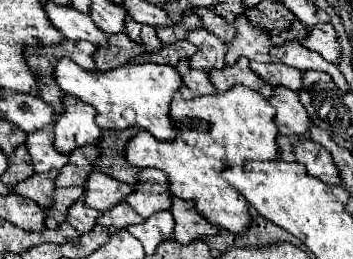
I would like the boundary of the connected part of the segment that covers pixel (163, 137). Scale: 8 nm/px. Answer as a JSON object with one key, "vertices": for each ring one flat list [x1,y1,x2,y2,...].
{"vertices":[[62,57,54,65,54,79,64,93,74,95,80,101,86,101,88,105,94,107,96,111,94,121,100,129,126,129,130,125,136,125,140,129,146,129,160,141,170,141,176,137,176,131,168,115,168,105,174,93,178,91,182,79,170,65,142,63,90,73,74,65,74,61]]}

